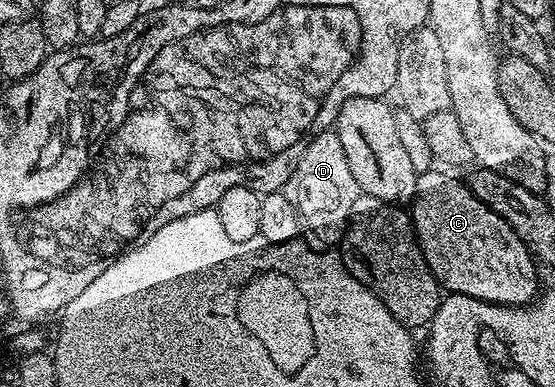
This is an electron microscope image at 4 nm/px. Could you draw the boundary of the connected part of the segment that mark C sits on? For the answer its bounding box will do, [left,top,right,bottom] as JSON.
[410,171,538,307]

